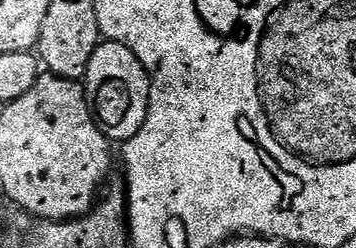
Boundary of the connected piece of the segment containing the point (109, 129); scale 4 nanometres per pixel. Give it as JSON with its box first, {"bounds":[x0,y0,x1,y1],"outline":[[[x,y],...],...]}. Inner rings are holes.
{"bounds":[85,41,151,145],"outline":[[[110,41],[100,42],[93,57],[89,57],[85,90],[95,124],[109,141],[122,145],[139,132],[141,125],[145,125],[151,96],[151,79],[141,61],[137,61],[137,57],[132,51],[125,49],[125,45]]]}

